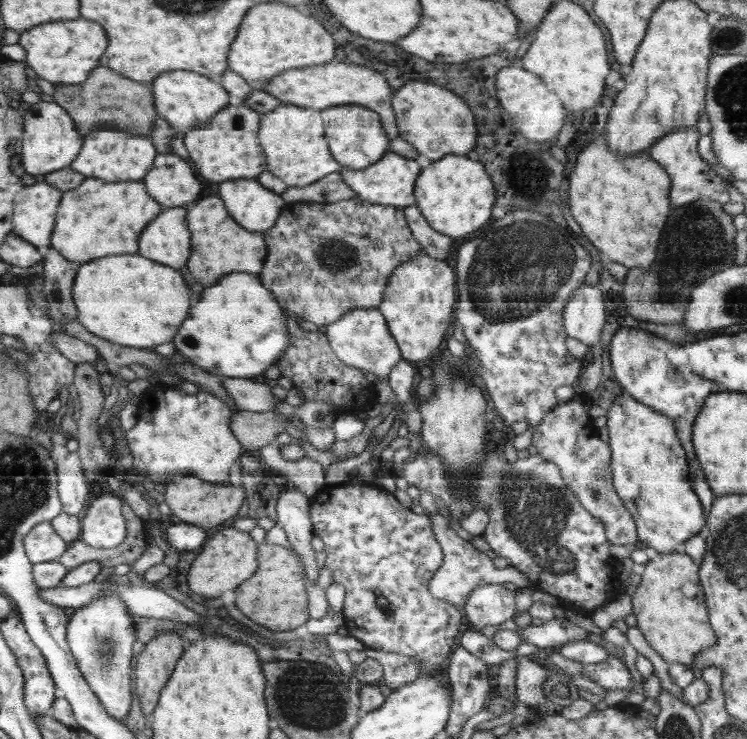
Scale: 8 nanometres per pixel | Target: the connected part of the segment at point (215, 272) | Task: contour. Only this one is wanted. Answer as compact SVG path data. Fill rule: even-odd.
M208 196L194 204L186 216L188 230L194 232L194 250L191 251L186 270L192 280L200 282L203 288L210 288L224 276L236 272L259 274L267 255L267 244L264 234L250 234L242 226L238 226L226 212L222 198Z

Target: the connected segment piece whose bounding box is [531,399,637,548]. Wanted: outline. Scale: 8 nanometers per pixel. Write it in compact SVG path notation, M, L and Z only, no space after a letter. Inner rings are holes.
M564 399L562 404L557 405L540 424L537 424L532 435L531 444L536 446L538 455L558 465L558 468L562 471L562 476L565 476L565 483L576 494L578 502L605 523L609 539L614 544L633 548L637 542L637 526L631 512L628 512L621 497L618 496L618 492L615 491L611 446L608 446L608 442L602 442L598 434L600 432L594 428L592 418L588 416L586 408L582 404L576 404L572 400Z

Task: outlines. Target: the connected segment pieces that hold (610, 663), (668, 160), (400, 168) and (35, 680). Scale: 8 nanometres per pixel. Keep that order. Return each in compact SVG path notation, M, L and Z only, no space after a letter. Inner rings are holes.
M613 655L603 661L584 666L581 673L606 691L626 689L632 682L632 676L626 666Z
M696 126L674 130L654 146L648 149L650 157L662 166L666 173L672 178L672 191L670 192L670 204L674 209L686 207L686 204L698 203L698 200L708 199L724 205L730 201L730 194L718 194L724 192L724 180L716 176L716 172L698 156L696 142L701 134Z
M388 151L372 167L362 170L350 170L342 167L342 171L339 174L342 180L345 181L350 189L356 192L357 197L361 200L371 204L406 208L417 204L416 182L422 170L422 166L418 164L416 159L404 158L400 154Z
M8 616L2 621L2 633L4 633L8 645L14 650L14 655L18 657L19 664L24 670L27 679L25 701L29 711L34 716L36 714L48 714L49 710L54 706L54 702L58 700L58 696L56 696L57 685L53 678L53 673L50 671L47 656L44 656L42 650L34 643L33 637L30 636L23 618L12 618Z

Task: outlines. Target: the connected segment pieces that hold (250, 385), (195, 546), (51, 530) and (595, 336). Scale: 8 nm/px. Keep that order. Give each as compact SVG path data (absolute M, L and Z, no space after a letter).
M229 377L222 379L221 383L234 402L233 406L238 407L240 411L270 412L278 406L278 403L284 402L274 397L268 383Z
M172 520L165 531L169 549L177 552L200 550L205 544L206 529L195 524Z
M53 521L41 522L26 536L28 556L34 564L58 561L70 549L70 543L57 531Z
M598 284L578 288L565 307L566 332L590 347L601 339L606 322L606 305Z

